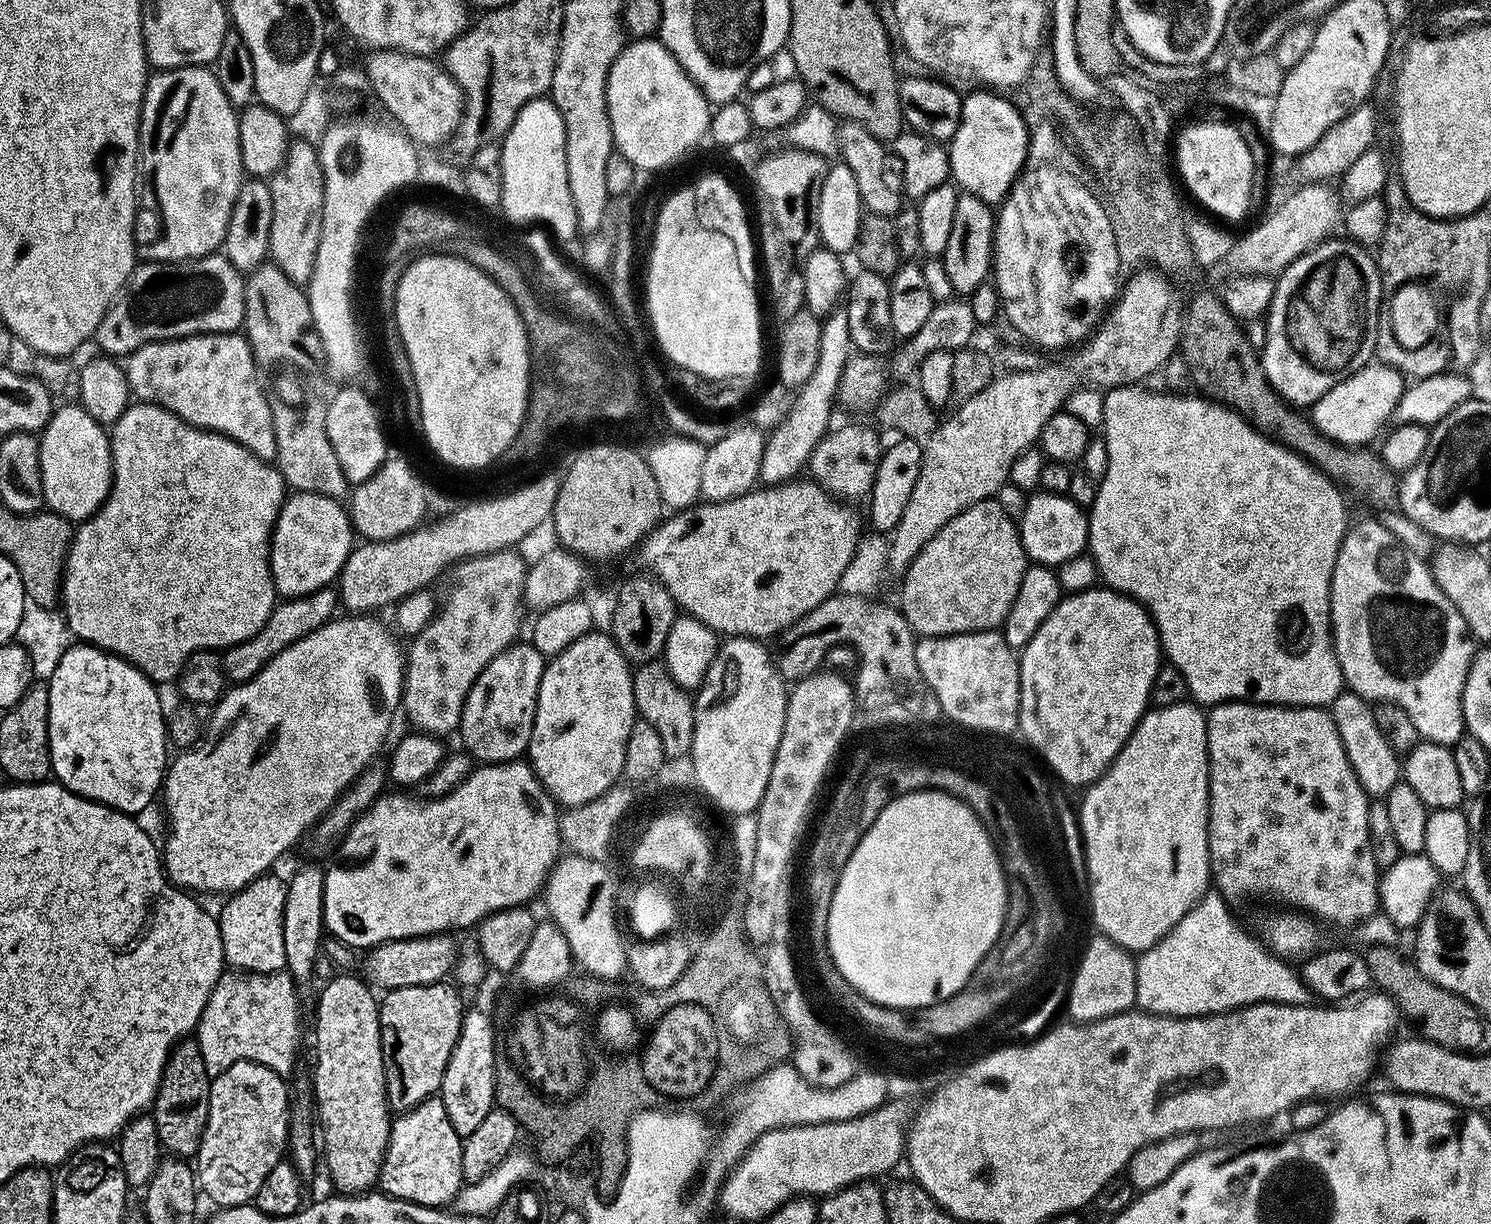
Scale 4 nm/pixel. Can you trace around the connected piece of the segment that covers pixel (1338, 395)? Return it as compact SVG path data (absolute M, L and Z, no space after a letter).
M1373 362L1360 368L1316 400L1310 410L1310 419L1324 436L1338 441L1346 448L1369 445L1367 443L1386 420L1395 415L1396 406L1406 391L1404 382L1406 380L1401 372L1386 364Z

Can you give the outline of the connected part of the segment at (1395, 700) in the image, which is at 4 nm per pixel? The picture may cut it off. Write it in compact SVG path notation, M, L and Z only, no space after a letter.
M1375 518L1351 525L1344 534L1332 575L1330 615L1332 642L1345 685L1369 702L1402 706L1425 741L1456 745L1466 732L1460 699L1474 655L1468 623L1434 582L1431 567L1407 552L1399 538Z

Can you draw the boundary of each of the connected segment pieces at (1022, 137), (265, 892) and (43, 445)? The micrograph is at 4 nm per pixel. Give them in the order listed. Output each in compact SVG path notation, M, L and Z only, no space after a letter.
M972 90L969 96L965 95L960 105L960 125L947 145L951 179L967 195L976 196L990 206L999 205L1008 195L1012 183L1025 167L1029 150L1029 131L1019 110L1011 99L1003 100L1000 96L1003 95L992 90Z
M265 874L233 893L222 905L218 917L225 963L233 969L249 972L276 972L285 966L282 913L285 909L287 883Z
M79 403L57 407L38 436L43 499L51 511L69 522L83 522L98 511L112 488L112 446L105 425L99 424Z

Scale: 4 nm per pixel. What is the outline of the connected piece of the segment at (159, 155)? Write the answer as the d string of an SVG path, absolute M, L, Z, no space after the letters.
M193 66L190 68L170 68L156 70L149 75L148 83L144 86L144 104L140 108L140 155L139 167L148 175L148 189L143 189L142 204L149 208L160 219L160 233L152 240L148 248L147 259L152 262L179 262L181 260L197 260L200 256L215 253L223 245L224 235L230 222L230 214L234 202L238 198L238 190L242 183L240 166L240 143L238 142L238 112L228 101L220 85L220 77L211 67Z

